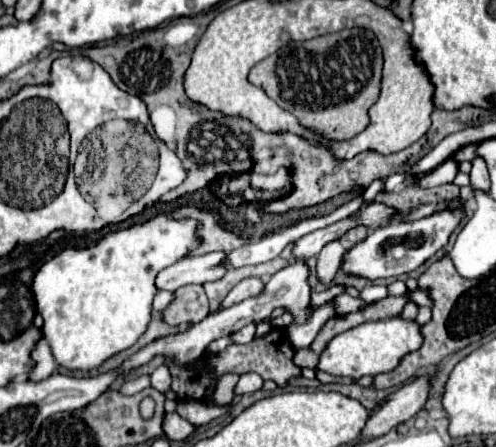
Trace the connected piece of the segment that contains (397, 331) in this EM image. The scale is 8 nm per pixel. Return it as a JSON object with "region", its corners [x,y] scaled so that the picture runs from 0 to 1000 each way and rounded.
{"region":[[[808,709],[776,714],[776,718],[752,718],[752,723],[728,723],[696,745],[675,749],[651,781],[643,799],[643,826],[675,839],[675,843],[708,843],[724,848],[732,839],[764,839],[792,830],[813,794],[825,785],[837,785],[849,776],[849,745],[845,727],[817,718]]]}

